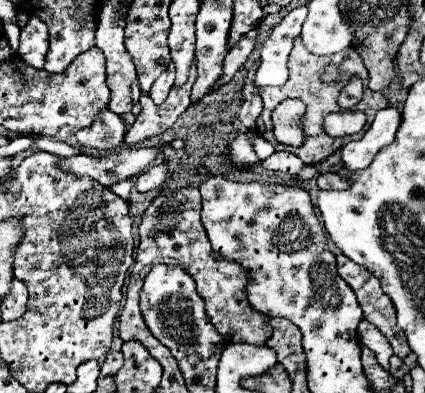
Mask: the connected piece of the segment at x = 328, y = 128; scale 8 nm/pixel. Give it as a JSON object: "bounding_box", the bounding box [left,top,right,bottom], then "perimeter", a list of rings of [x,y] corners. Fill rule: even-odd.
{"bounding_box":[324,110,366,138],"perimeter":[[[344,110],[344,112],[336,112],[336,114],[328,114],[324,118],[324,132],[328,132],[328,136],[332,136],[332,138],[342,138],[342,136],[360,132],[364,128],[364,124],[366,124],[364,112]]]}

